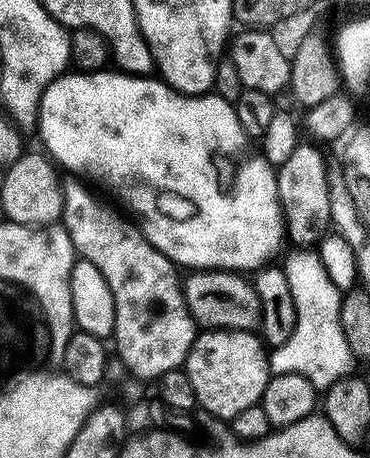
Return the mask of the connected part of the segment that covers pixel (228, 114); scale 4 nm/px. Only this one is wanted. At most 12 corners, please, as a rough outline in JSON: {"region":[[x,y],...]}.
{"region":[[74,71],[44,151],[189,270],[257,270],[277,173],[233,105]]}

